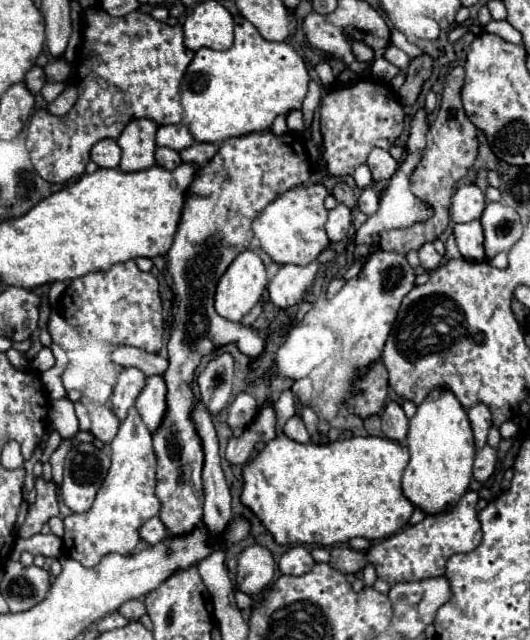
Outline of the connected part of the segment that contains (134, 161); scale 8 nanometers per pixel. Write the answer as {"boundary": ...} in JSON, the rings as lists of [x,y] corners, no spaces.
{"boundary":[[[135,118],[131,120],[121,136],[117,138],[117,144],[121,146],[121,162],[119,168],[123,172],[139,172],[155,166],[155,132],[157,124],[149,118]]]}

